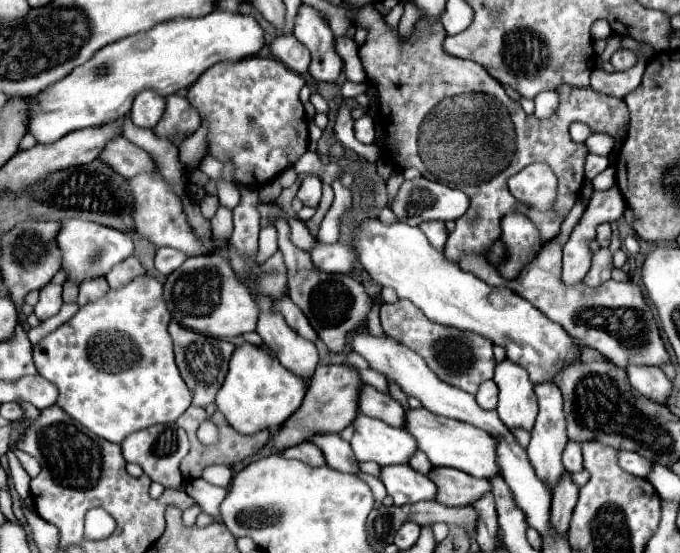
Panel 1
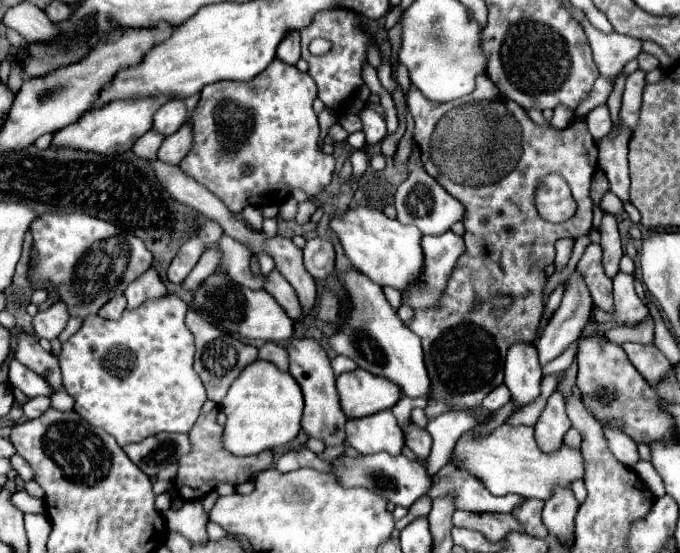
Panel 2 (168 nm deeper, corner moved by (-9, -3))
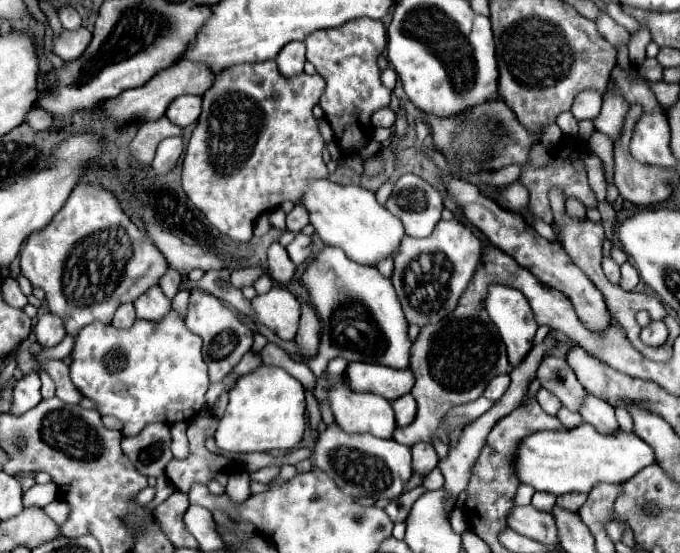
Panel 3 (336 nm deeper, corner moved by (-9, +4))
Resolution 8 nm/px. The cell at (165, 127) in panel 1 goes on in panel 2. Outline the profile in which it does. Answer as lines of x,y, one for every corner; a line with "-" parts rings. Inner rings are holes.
183,124
183,128
179,128
179,132
167,136
163,140
163,144
161,144
159,152
157,152
157,158
167,162
167,164
179,164
185,158
187,150
191,148
191,140
193,140
191,126

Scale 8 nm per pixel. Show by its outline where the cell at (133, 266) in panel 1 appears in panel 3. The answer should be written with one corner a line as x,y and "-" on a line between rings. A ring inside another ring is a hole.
155,285
155,287
147,289
147,293
143,293
143,297
135,299
135,309
137,309
139,319
157,321
171,309
171,299
165,297
165,293
159,289
159,285

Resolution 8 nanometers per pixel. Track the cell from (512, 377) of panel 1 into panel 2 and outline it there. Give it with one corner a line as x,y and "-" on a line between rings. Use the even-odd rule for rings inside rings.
515,342
509,346
505,362
505,386
511,390
511,398
517,408
531,404
539,396
541,368
537,360
537,348
533,344

